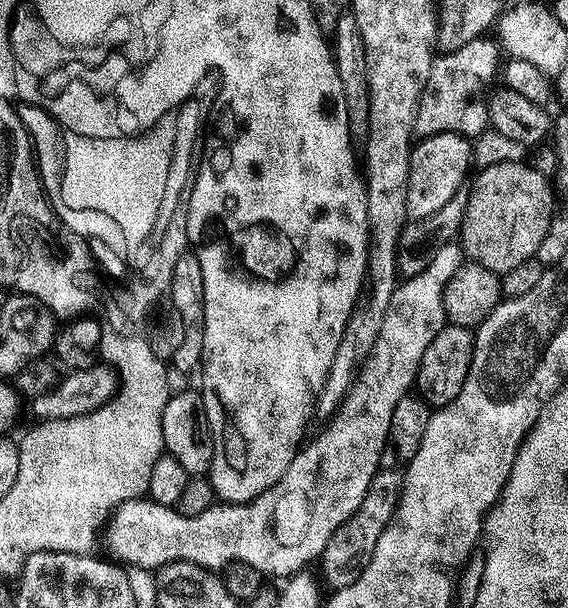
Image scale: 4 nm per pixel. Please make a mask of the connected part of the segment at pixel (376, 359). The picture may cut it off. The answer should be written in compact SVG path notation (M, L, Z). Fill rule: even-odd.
M440 243L432 251L425 270L406 277L396 287L389 302L389 310L385 310L385 322L381 322L381 334L377 334L371 353L355 373L355 381L351 383L346 398L339 404L335 415L330 417L328 424L331 425L320 434L319 441L308 452L300 451L293 458L285 474L281 474L272 488L262 492L256 500L244 504L216 502L209 510L196 516L183 516L174 507L158 504L149 498L126 500L115 509L115 521L107 528L110 555L120 565L131 568L158 570L175 560L193 562L204 570L223 570L233 564L243 564L246 568L254 568L256 573L264 577L278 578L286 578L306 569L310 560L318 561L329 538L333 538L339 525L348 520L353 510L357 510L361 498L365 498L369 490L369 482L373 482L376 472L380 471L384 463L383 452L385 456L388 451L389 422L393 422L393 410L397 402L401 402L401 398L412 391L421 357L425 355L425 350L429 350L429 342L433 342L444 324L448 323L443 288L464 263L463 249L458 243Z

